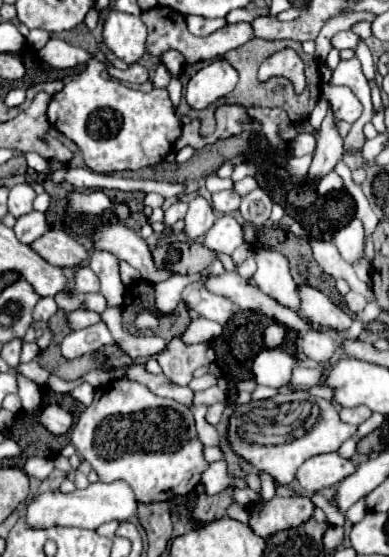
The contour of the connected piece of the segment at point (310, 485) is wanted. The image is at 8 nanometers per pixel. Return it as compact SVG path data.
M337 452L317 454L299 466L297 480L307 492L319 492L335 486L339 480L353 472L355 472L353 462L339 456Z

